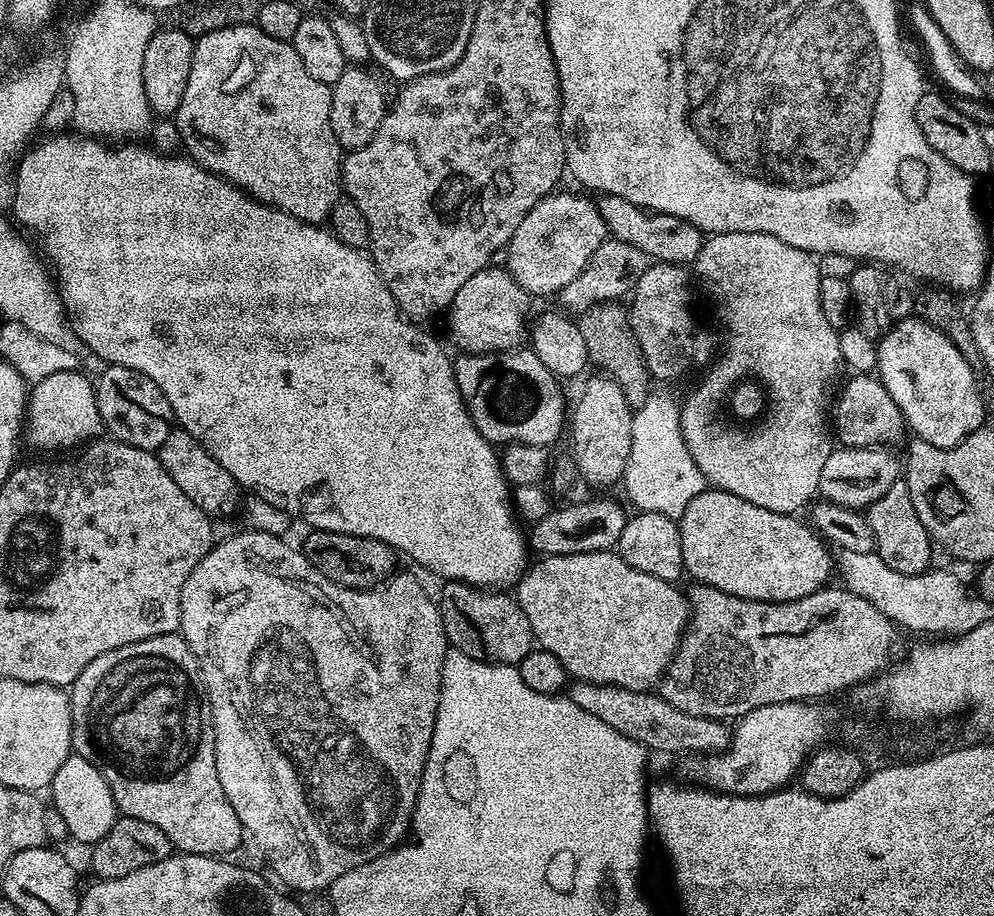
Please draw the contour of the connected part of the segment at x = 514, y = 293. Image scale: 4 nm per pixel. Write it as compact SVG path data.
M507 267L480 268L456 292L446 309L448 332L464 354L495 354L519 349L526 340L530 297Z

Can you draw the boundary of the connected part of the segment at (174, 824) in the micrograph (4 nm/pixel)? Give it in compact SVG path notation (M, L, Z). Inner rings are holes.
M176 632L94 658L70 686L72 747L106 778L123 815L158 826L177 853L224 858L246 833L218 782L212 708L192 685L201 680L195 654Z

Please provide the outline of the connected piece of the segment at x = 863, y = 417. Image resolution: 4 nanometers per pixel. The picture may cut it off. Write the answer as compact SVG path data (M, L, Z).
M856 374L853 380L839 389L840 397L834 400L834 436L846 448L874 448L887 445L906 432L904 415L898 410L886 386L872 374Z

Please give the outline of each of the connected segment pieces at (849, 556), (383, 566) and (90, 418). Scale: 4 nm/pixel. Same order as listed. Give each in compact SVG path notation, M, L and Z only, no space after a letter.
M839 551L836 556L836 570L841 574L841 583L848 591L866 598L876 610L903 629L926 630L934 636L956 637L960 631L960 608L964 602L976 600L976 593L961 578L938 568L931 568L920 575L901 574L892 570L875 552L855 554L854 551Z
M321 528L309 531L309 533L302 545L304 557L310 562L310 566L314 566L314 570L330 578L330 582L341 584L343 588L361 590L379 588L397 571L398 553L386 542L378 542L374 538L365 536L331 532Z
M80 370L60 372L31 385L26 413L27 443L29 440L36 448L56 452L59 448L75 449L103 433L104 425L98 414L95 387L93 381L87 378Z

